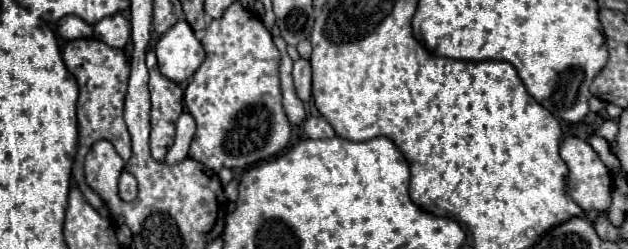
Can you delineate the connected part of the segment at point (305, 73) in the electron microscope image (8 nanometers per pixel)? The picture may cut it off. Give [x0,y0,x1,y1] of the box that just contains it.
[293,59,311,101]

